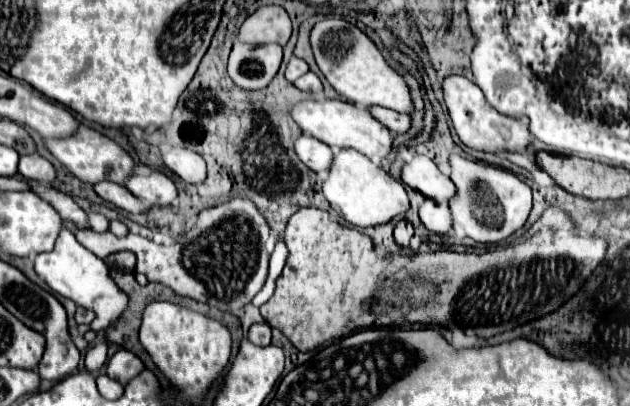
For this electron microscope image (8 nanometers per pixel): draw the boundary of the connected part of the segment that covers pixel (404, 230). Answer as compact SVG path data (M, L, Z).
M399 222L397 224L397 228L395 228L395 242L399 244L399 246L403 246L403 248L407 248L409 246L409 242L411 242L411 236L413 236L413 226L409 224L409 222Z

